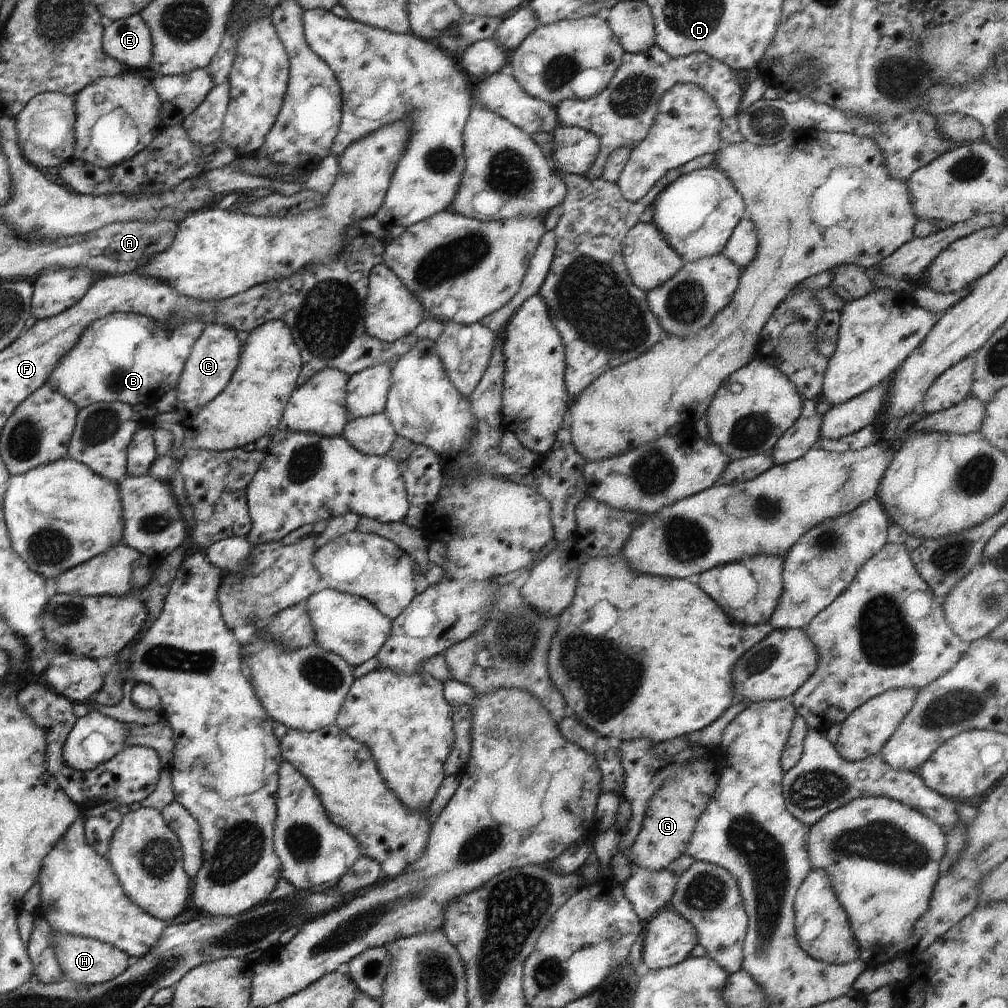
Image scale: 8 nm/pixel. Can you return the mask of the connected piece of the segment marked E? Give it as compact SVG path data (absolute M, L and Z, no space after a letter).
M139 14L129 16L125 19L105 23L105 30L102 39L104 52L109 57L121 62L127 70L138 72L140 68L146 68L152 60L152 39L148 25L142 20Z

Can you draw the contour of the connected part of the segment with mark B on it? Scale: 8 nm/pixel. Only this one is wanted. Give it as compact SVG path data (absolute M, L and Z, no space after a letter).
M114 313L100 317L93 320L80 333L76 344L58 359L49 372L47 383L72 401L78 409L114 401L128 403L133 407L135 404L153 406L164 393L176 388L192 343L196 342L205 326L203 319L193 319L170 331L163 323L157 323L137 313Z

